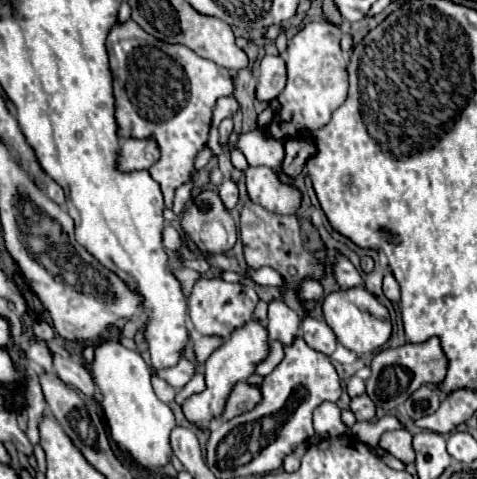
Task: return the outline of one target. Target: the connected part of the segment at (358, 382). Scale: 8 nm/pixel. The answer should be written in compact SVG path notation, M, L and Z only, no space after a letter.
M353 375L353 377L349 379L349 383L347 383L347 393L349 393L349 397L363 395L363 393L365 393L365 383L363 383L363 379L359 379L357 375Z

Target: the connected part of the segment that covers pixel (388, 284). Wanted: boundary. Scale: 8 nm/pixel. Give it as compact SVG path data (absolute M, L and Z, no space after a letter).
M387 269L385 279L383 279L383 293L389 301L399 301L399 285L397 285L397 281L389 269Z

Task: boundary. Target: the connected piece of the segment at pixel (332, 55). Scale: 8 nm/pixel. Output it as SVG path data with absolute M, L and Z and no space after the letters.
M309 23L291 41L287 49L287 87L277 97L279 111L267 127L271 139L293 139L329 123L331 113L347 99L349 77L347 61L341 55L341 31L333 23Z

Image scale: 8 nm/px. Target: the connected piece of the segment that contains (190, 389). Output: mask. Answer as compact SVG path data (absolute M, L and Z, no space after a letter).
M203 371L195 373L195 377L177 393L175 401L185 401L185 397L193 395L193 393L201 393L201 389L205 389L205 379L203 379Z

